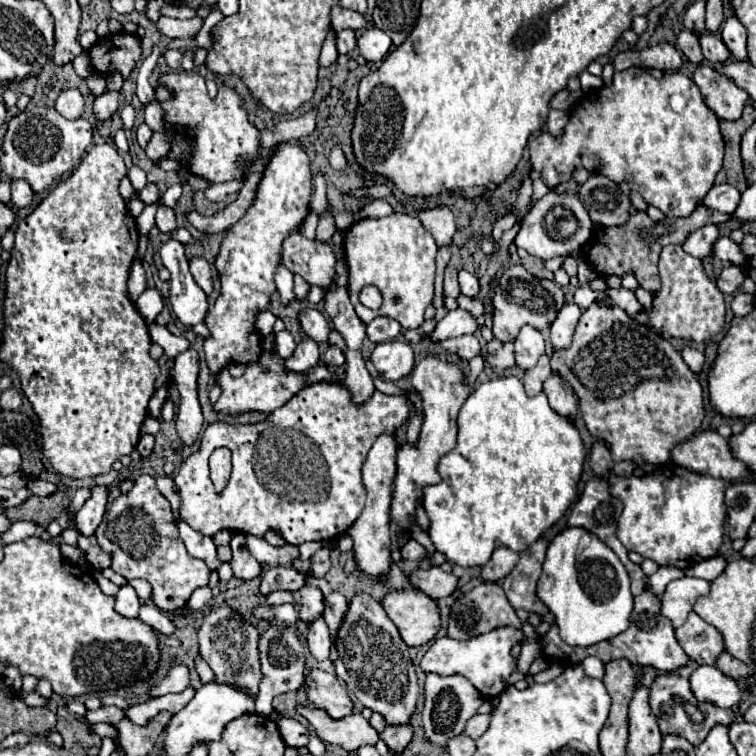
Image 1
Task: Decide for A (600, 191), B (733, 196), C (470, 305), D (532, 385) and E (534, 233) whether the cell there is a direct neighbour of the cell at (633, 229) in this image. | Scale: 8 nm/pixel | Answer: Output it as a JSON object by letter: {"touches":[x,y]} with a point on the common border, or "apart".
{"A":{"touches":[614,225]},"B":{"touches":[714,210]},"C":"apart","D":"apart","E":{"touches":[587,240]}}

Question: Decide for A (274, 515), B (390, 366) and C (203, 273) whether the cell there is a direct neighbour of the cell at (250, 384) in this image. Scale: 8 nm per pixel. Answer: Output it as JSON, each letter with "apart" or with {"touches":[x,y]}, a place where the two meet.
{"A":{"touches":[291,398]},"B":"apart","C":"apart"}

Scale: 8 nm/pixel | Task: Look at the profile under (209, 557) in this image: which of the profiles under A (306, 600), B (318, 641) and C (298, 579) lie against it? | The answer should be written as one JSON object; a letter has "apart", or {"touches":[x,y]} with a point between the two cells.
{"A":"apart","B":"apart","C":"apart"}

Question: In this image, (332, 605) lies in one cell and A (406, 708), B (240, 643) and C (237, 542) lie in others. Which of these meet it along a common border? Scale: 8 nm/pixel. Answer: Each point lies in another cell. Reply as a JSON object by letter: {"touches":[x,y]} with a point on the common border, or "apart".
{"A":{"touches":[337,632]},"B":"apart","C":"apart"}

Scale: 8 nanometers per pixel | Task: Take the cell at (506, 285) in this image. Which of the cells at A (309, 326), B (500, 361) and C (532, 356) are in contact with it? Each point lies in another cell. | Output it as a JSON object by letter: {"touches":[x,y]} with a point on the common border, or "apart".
{"A":"apart","B":{"touches":[502,341]},"C":{"touches":[529,325]}}

